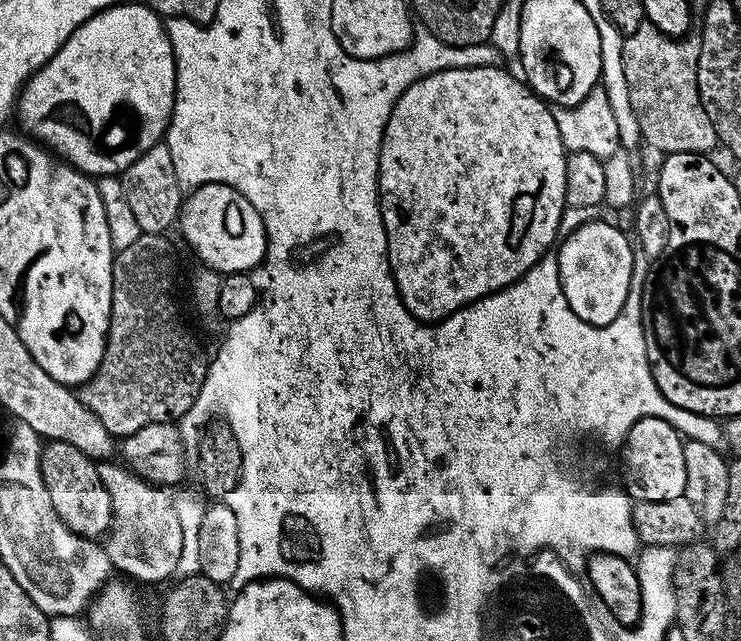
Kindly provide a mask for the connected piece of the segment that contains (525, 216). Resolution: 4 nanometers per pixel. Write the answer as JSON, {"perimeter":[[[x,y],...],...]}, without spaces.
{"perimeter":[[[451,68],[427,76],[425,80],[401,91],[400,101],[394,106],[390,122],[384,131],[380,151],[380,209],[388,235],[388,261],[392,264],[392,276],[396,279],[396,288],[404,299],[408,312],[415,320],[429,326],[443,322],[468,305],[518,283],[528,271],[535,268],[543,256],[553,251],[557,243],[556,235],[560,232],[560,223],[563,222],[564,212],[568,208],[566,178],[570,153],[562,142],[556,112],[523,79],[515,80],[510,73],[503,72],[502,68]]]}

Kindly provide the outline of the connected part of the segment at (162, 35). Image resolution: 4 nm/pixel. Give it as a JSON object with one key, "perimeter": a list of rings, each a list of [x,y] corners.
{"perimeter":[[[120,2],[83,24],[51,62],[24,85],[18,101],[18,120],[20,116],[19,127],[31,139],[85,176],[120,178],[142,154],[167,137],[175,105],[176,55],[165,21],[147,3]]]}

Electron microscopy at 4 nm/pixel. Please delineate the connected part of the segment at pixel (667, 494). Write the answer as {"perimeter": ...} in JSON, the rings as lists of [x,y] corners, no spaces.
{"perimeter":[[[646,418],[639,420],[630,430],[628,439],[624,441],[622,449],[622,464],[624,460],[624,484],[633,501],[642,503],[668,503],[672,504],[676,499],[684,498],[686,490],[686,454],[684,445],[686,441],[679,432],[670,426],[670,422],[662,422],[658,418]]]}

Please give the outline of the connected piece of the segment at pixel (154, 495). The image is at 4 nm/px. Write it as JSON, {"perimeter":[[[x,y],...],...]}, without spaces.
{"perimeter":[[[101,463],[99,470],[112,506],[110,555],[113,565],[133,576],[128,577],[133,581],[145,580],[148,584],[160,584],[175,577],[182,559],[183,536],[173,497],[167,496],[163,487],[137,478],[125,467],[114,468],[108,463]]]}

